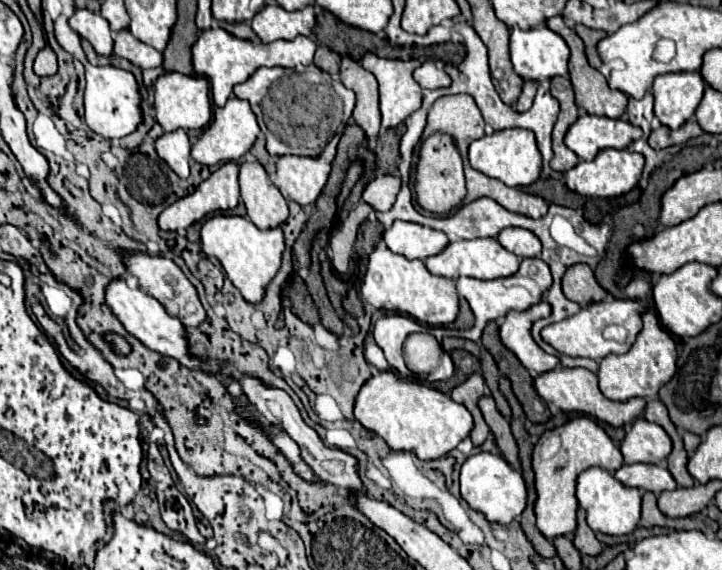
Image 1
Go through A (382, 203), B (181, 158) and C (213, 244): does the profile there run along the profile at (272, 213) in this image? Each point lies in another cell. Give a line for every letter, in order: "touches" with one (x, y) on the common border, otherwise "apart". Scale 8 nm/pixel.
A: apart
B: apart
C: touches (257, 226)

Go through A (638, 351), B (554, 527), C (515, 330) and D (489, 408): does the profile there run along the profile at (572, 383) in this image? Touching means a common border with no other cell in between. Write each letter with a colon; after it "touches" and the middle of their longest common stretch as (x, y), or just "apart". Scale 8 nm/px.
A: touches (610, 398)
B: touches (587, 415)
C: touches (548, 372)
D: apart

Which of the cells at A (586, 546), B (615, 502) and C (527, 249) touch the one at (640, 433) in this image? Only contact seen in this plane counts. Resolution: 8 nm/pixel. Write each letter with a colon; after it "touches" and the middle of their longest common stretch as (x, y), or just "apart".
A: apart
B: apart
C: apart

